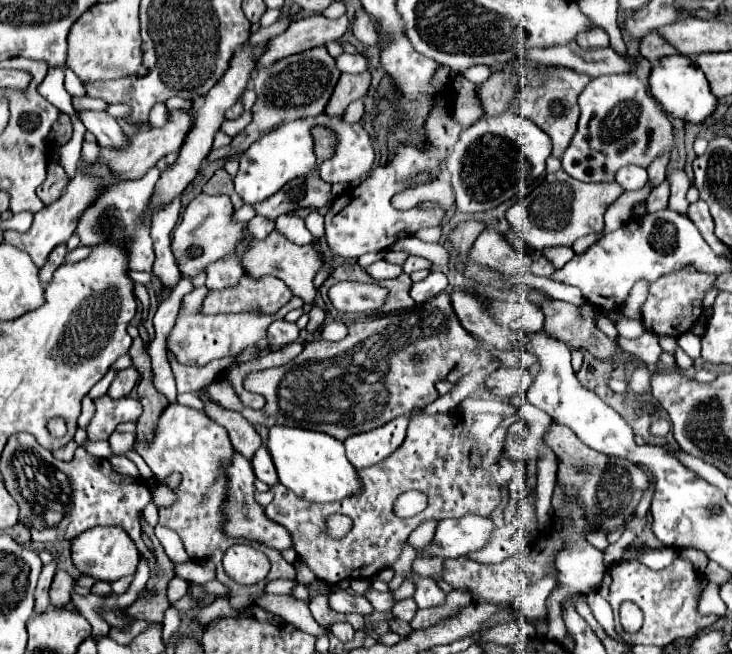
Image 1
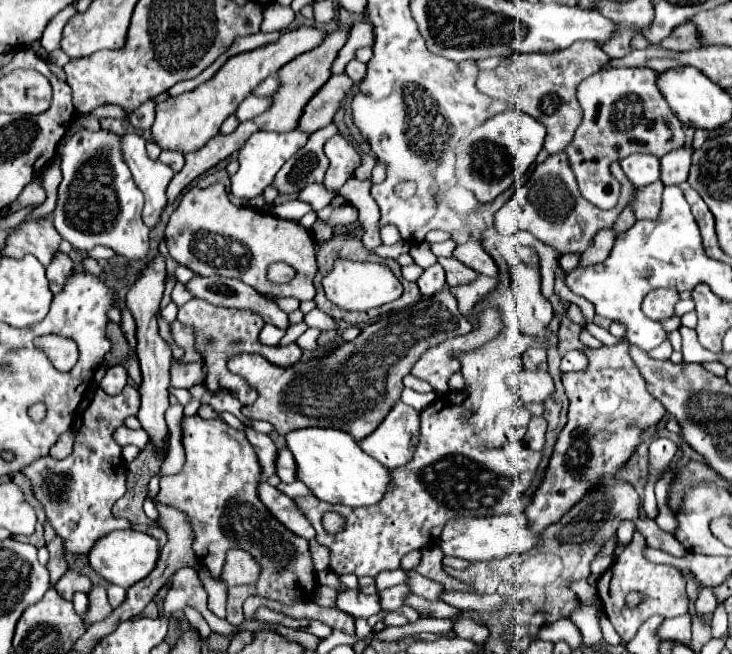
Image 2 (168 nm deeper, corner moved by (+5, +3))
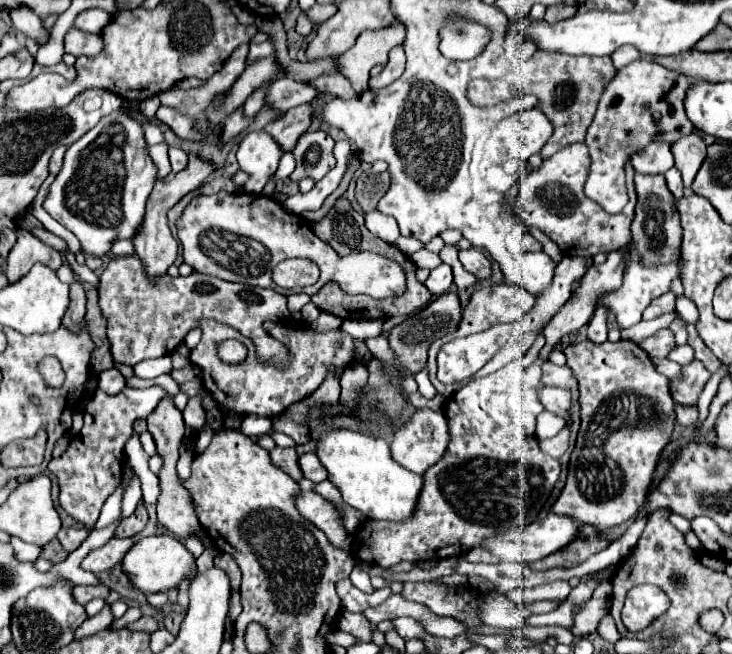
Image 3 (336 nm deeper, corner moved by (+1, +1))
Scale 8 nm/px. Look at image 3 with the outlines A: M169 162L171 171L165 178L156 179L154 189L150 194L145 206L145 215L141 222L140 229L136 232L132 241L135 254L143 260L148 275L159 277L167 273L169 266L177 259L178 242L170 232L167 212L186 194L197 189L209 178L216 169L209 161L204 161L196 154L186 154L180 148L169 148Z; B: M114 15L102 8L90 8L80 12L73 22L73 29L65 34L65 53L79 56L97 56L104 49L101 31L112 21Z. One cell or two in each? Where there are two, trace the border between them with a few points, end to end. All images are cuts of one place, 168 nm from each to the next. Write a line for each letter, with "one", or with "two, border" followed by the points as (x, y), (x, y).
A: two, border (189, 155), (186, 166), (183, 169), (177, 172), (170, 171)
B: two, border (73, 29), (77, 28), (85, 32), (100, 33)

